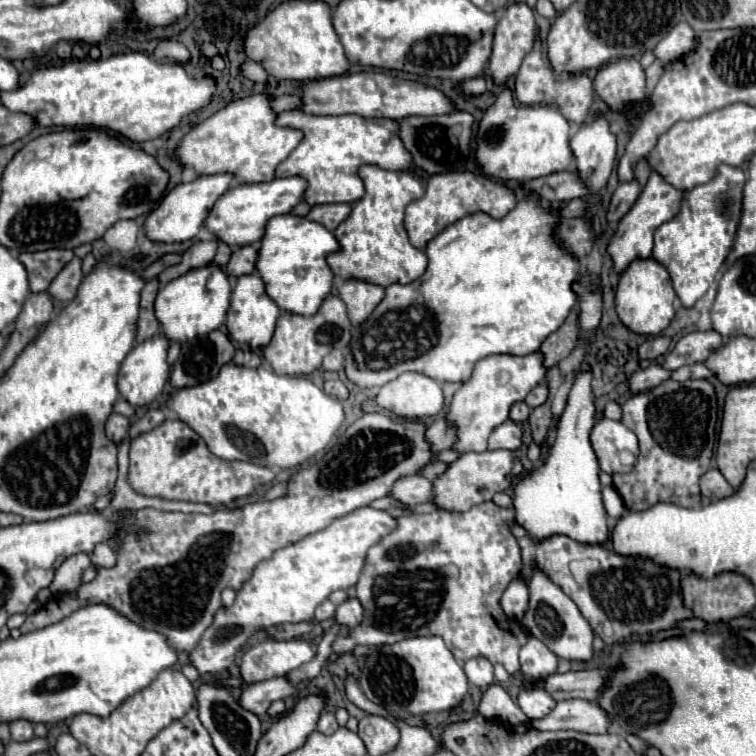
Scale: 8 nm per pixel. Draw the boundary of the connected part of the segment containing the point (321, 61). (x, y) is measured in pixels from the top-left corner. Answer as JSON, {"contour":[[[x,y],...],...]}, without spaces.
{"contour":[[[323,1],[281,3],[247,31],[245,53],[277,79],[317,81],[341,75],[349,69],[349,61],[331,25],[331,9]]]}

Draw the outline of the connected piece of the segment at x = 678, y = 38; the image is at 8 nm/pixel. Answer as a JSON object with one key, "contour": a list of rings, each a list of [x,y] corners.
{"contour":[[[681,21],[677,23],[677,27],[673,27],[673,31],[669,31],[667,37],[663,37],[657,47],[653,49],[653,55],[661,61],[661,63],[671,63],[681,59],[683,55],[687,55],[691,49],[695,47],[695,31],[689,27],[689,23]]]}

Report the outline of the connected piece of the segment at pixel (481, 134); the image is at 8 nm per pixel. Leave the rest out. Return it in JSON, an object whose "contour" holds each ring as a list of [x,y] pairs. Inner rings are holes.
{"contour":[[[503,87],[477,127],[477,163],[483,173],[503,181],[529,181],[553,171],[573,171],[575,159],[569,147],[569,129],[569,121],[559,107],[515,107],[513,91]]]}

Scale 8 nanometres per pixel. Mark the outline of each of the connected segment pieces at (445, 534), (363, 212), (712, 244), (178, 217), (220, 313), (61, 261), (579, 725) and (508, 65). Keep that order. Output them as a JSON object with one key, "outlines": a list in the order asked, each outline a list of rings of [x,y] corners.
{"outlines":[[[[493,501],[481,503],[463,513],[437,509],[433,513],[409,513],[399,517],[397,529],[383,537],[367,553],[363,573],[355,587],[355,595],[365,609],[363,623],[351,629],[347,637],[337,637],[331,659],[353,651],[355,645],[391,645],[407,637],[439,635],[445,639],[459,663],[465,663],[471,657],[485,657],[493,665],[501,663],[509,673],[517,673],[519,649],[527,643],[529,633],[517,621],[509,621],[499,605],[503,591],[523,567],[519,543],[511,533],[513,525],[513,509],[503,509]]],[[[365,165],[359,169],[359,175],[365,183],[365,197],[353,205],[349,219],[335,229],[341,251],[329,255],[327,261],[333,273],[343,281],[359,279],[381,287],[389,287],[393,283],[413,283],[425,273],[429,261],[421,249],[415,249],[409,243],[403,217],[405,207],[419,199],[425,189],[407,171],[387,171],[377,165]]],[[[719,167],[717,177],[693,187],[681,203],[681,213],[655,231],[653,259],[667,267],[683,307],[693,307],[695,301],[707,293],[731,251],[741,217],[745,181],[747,177],[739,167]]],[[[219,173],[219,175],[201,175],[191,183],[177,185],[163,197],[159,207],[155,211],[151,211],[151,215],[147,217],[147,221],[145,221],[147,237],[151,241],[165,241],[165,243],[193,239],[199,233],[201,225],[205,223],[205,219],[211,211],[209,207],[215,205],[215,201],[231,187],[231,183],[233,183],[231,173]]],[[[209,263],[195,267],[185,275],[169,281],[155,299],[155,315],[163,325],[163,335],[171,341],[191,341],[207,335],[225,323],[231,305],[231,281],[225,269]]],[[[49,249],[49,251],[19,255],[19,261],[25,265],[29,273],[29,287],[33,293],[47,291],[49,283],[71,259],[73,259],[73,251],[69,249]]],[[[583,699],[559,701],[557,707],[547,717],[533,721],[533,727],[541,731],[573,729],[581,733],[605,733],[609,725],[611,719],[607,711],[601,711],[599,703],[583,701]]],[[[511,3],[495,27],[491,53],[491,77],[495,83],[507,83],[523,57],[535,45],[535,11],[527,3]]]]}

